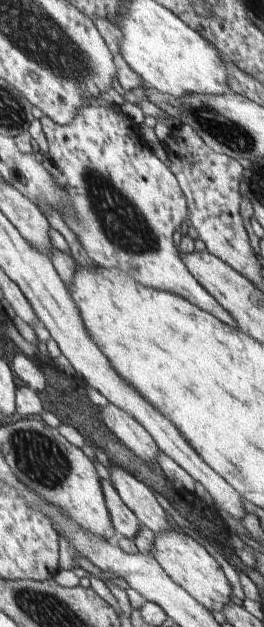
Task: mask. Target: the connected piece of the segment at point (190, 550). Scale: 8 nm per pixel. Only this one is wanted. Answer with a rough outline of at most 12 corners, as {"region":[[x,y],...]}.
{"region":[[175,528],[149,554],[203,607],[222,611],[231,585],[219,563]]}

